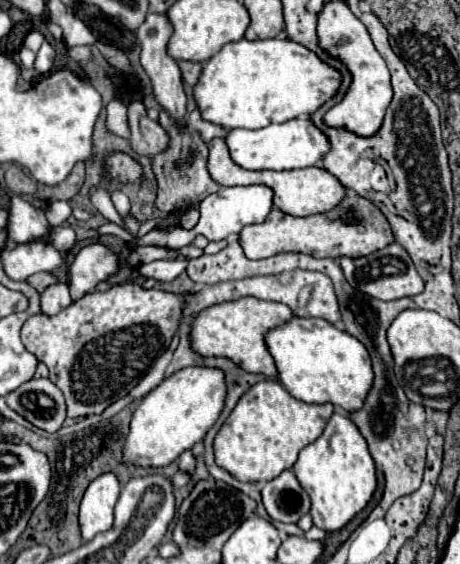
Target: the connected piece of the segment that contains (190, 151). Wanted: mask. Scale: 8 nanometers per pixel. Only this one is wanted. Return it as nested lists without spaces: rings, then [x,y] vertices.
[[[160,111],[160,119],[158,123],[164,127],[164,131],[170,137],[168,149],[164,149],[162,153],[152,157],[152,171],[156,175],[158,181],[158,197],[156,197],[156,207],[160,209],[160,217],[168,217],[172,211],[184,207],[184,205],[192,205],[198,207],[200,201],[212,193],[216,193],[220,189],[220,185],[216,185],[206,169],[206,159],[208,159],[208,147],[206,143],[200,139],[200,135],[190,129],[178,129],[170,115],[166,111]]]

